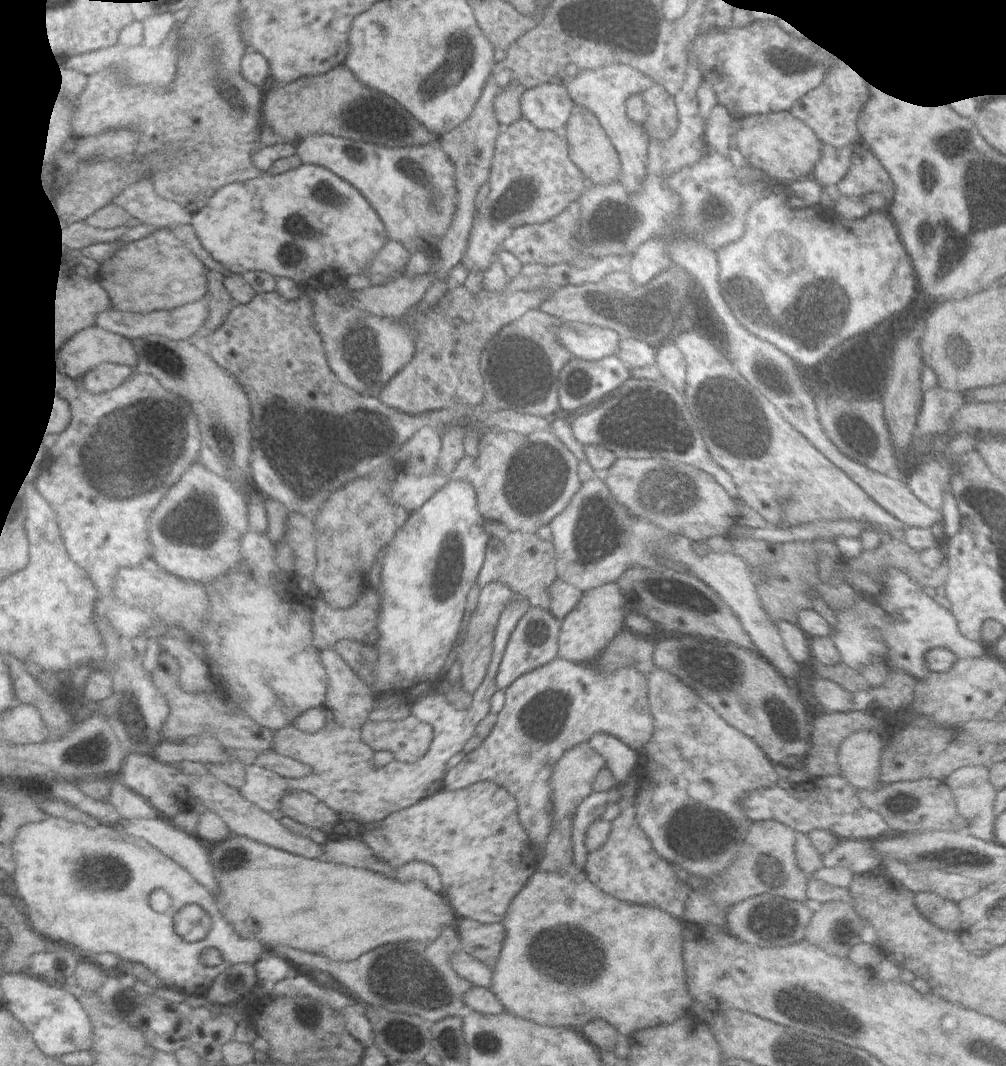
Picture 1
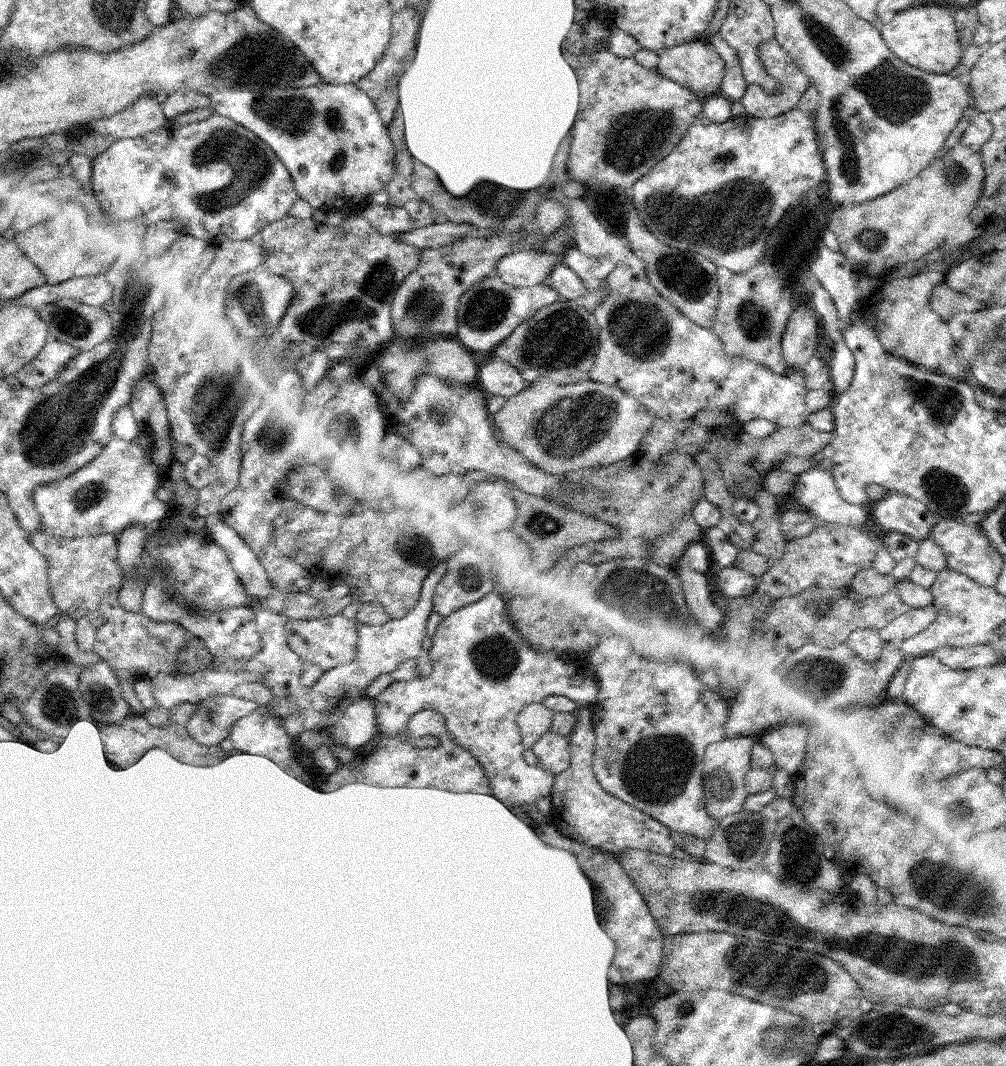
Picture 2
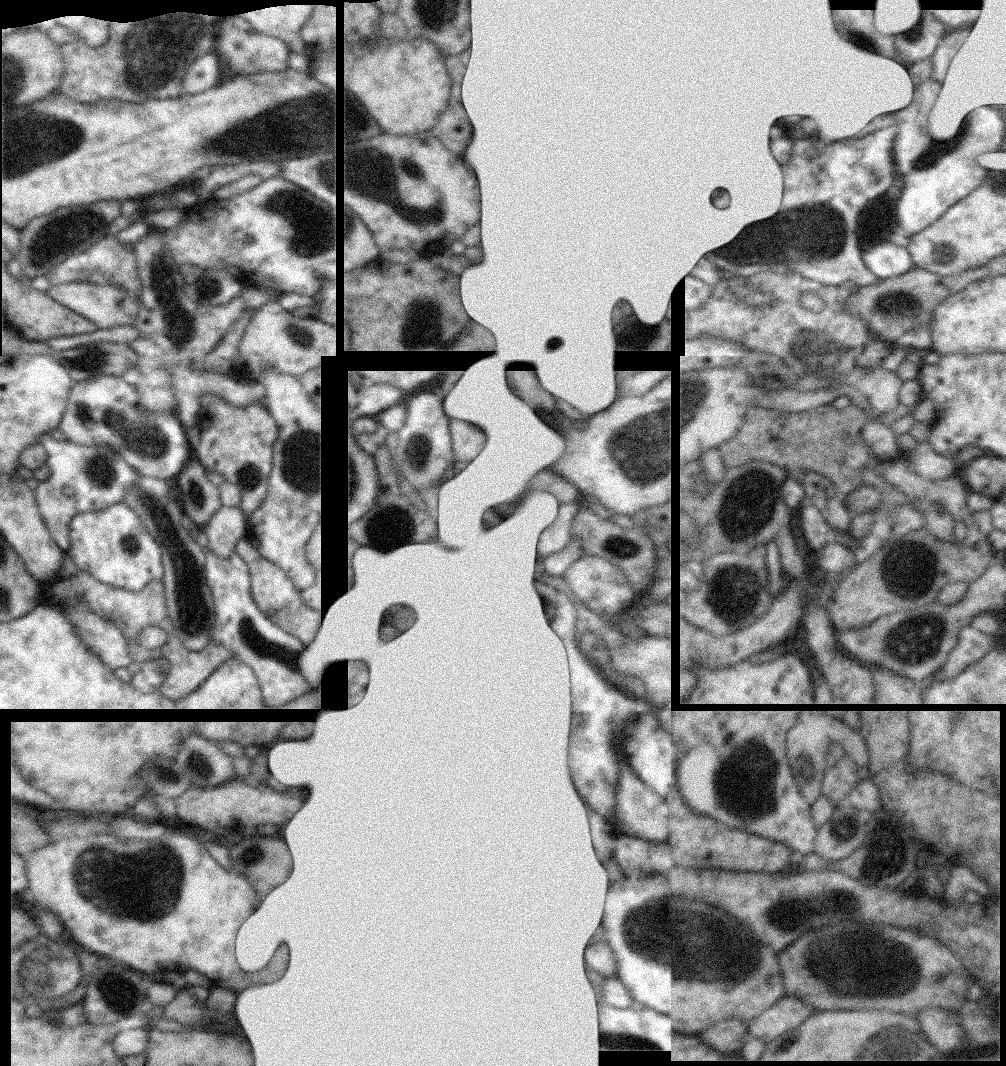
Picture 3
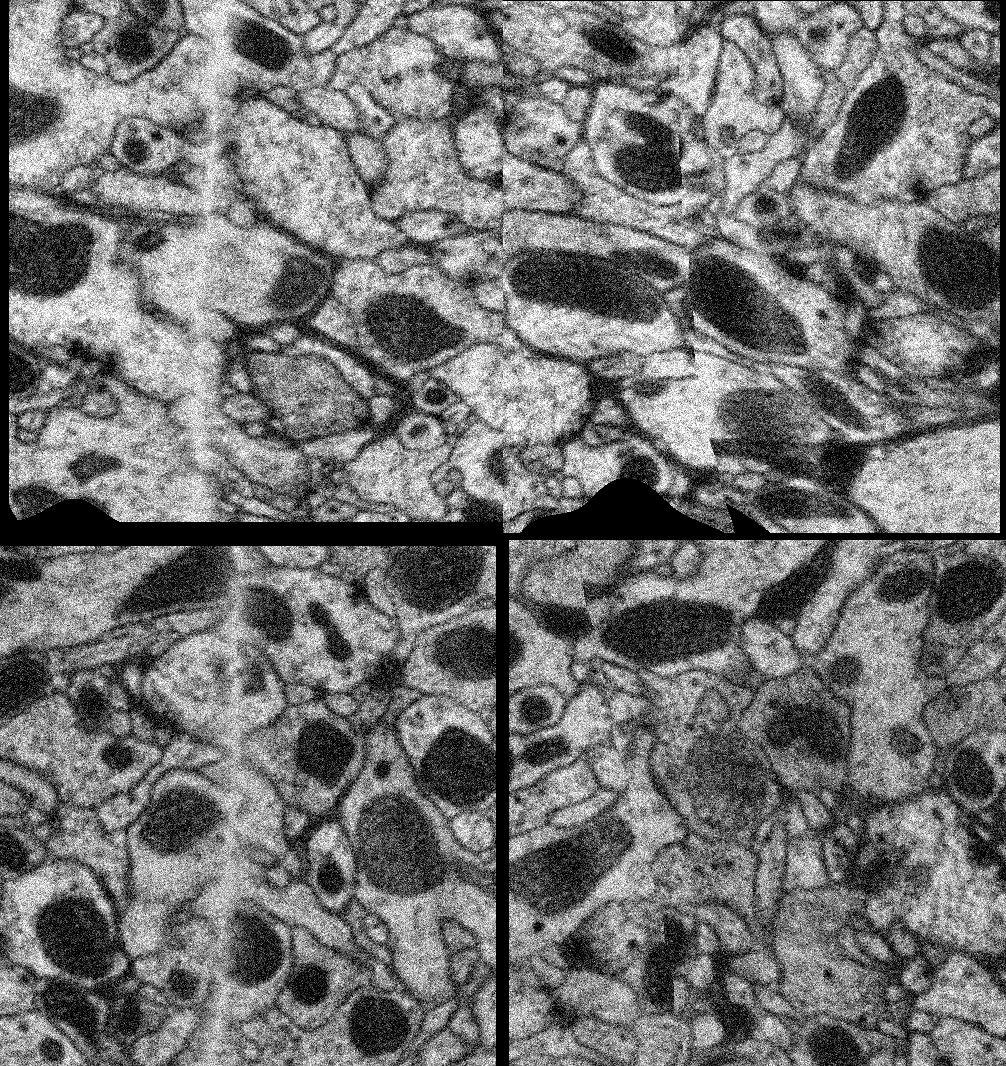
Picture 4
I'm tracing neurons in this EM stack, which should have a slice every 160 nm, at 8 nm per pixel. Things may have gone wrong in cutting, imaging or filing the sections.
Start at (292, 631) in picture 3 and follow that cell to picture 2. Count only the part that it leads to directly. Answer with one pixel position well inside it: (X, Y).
(332, 644)

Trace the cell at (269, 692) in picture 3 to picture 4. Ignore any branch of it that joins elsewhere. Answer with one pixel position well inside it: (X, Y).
(253, 55)

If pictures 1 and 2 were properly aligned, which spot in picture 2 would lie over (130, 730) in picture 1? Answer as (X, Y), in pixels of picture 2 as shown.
(75, 685)

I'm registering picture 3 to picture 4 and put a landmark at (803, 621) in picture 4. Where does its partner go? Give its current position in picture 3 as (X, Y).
(903, 223)

